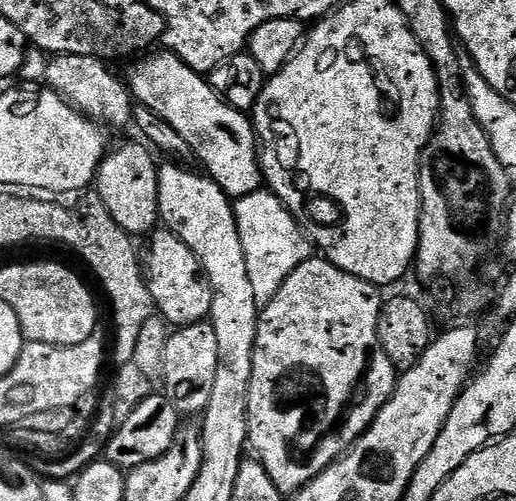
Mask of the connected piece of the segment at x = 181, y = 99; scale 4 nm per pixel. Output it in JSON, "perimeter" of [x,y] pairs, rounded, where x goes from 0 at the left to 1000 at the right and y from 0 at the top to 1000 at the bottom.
{"perimeter":[[[326,102],[300,104],[258,122],[266,124],[252,134],[246,156],[246,176],[256,192],[271,208],[300,222],[300,230],[331,246],[331,253],[339,253],[339,261],[362,277],[376,315],[384,323],[390,319],[388,335],[411,353],[419,369],[504,371],[510,355],[498,265],[490,259],[488,240],[469,220],[450,218],[428,200],[403,160],[362,134],[339,108]]]}

